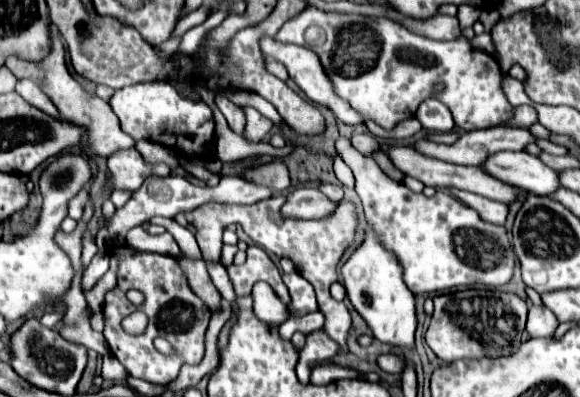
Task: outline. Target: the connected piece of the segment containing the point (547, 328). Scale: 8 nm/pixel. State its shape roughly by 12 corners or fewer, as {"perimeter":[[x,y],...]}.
{"perimeter":[[548,307],[528,309],[530,337],[550,337],[558,321]]}

